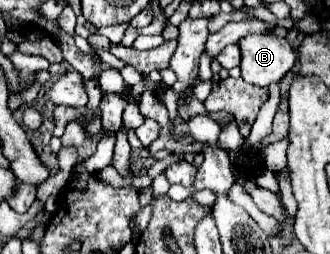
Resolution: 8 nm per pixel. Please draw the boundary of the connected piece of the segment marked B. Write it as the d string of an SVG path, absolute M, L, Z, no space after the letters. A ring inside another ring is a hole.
M250 34L244 36L238 42L240 50L242 50L242 78L254 86L264 86L268 88L272 82L280 82L296 64L296 50L292 48L292 44L286 38L276 38L276 36L266 36L266 34Z

